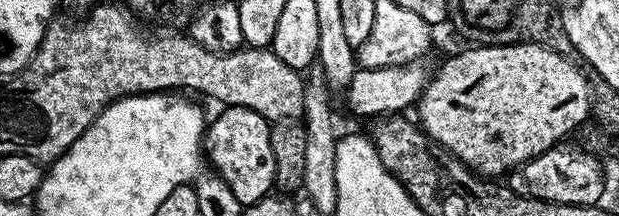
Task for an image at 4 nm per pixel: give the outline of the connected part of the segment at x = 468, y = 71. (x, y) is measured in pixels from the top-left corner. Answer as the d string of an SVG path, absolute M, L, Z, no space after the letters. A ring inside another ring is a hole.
M512 41L511 46L491 46L492 44L472 45L472 50L463 50L460 54L455 54L452 58L447 58L443 62L443 67L430 75L429 81L423 89L417 101L417 109L419 108L418 125L424 134L431 139L432 142L448 150L450 154L460 158L466 166L471 167L476 174L480 176L499 176L495 174L506 175L508 172L522 167L523 163L534 158L537 154L544 154L546 150L552 149L564 141L566 134L571 134L583 121L588 121L591 112L591 87L589 85L588 75L583 75L577 67L570 61L572 60L566 54L558 54L553 52L548 46L542 46L536 42Z

